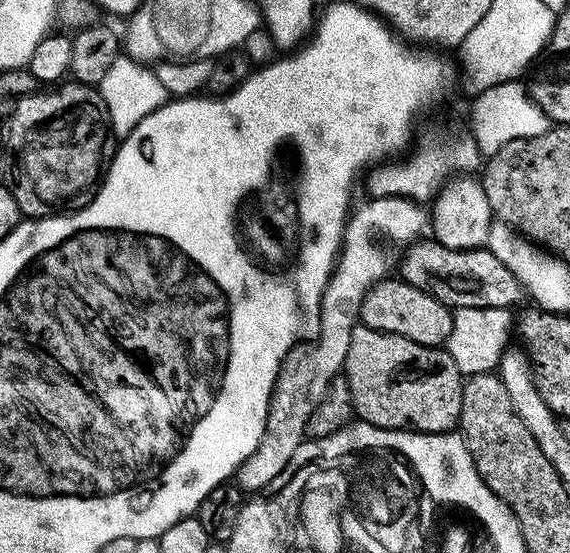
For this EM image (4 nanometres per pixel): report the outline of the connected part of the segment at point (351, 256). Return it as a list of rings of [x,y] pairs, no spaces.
[[[371,197],[367,201],[355,210],[353,207],[349,215],[346,230],[342,234],[342,249],[334,273],[330,275],[330,282],[322,293],[320,324],[316,335],[318,346],[307,356],[305,366],[299,368],[295,378],[289,372],[281,375],[280,389],[270,400],[270,415],[266,417],[264,436],[256,452],[252,452],[252,456],[248,456],[248,460],[244,460],[242,467],[236,471],[237,485],[243,491],[265,491],[262,490],[265,486],[273,487],[283,477],[281,474],[287,473],[296,448],[300,448],[300,444],[306,438],[305,419],[312,416],[312,412],[318,407],[318,401],[326,395],[330,381],[343,373],[348,356],[348,344],[359,321],[358,313],[364,296],[371,286],[381,282],[388,274],[386,254],[374,241],[377,238],[387,238],[390,242],[410,244],[421,239],[431,229],[431,215],[419,203],[409,198]]]

